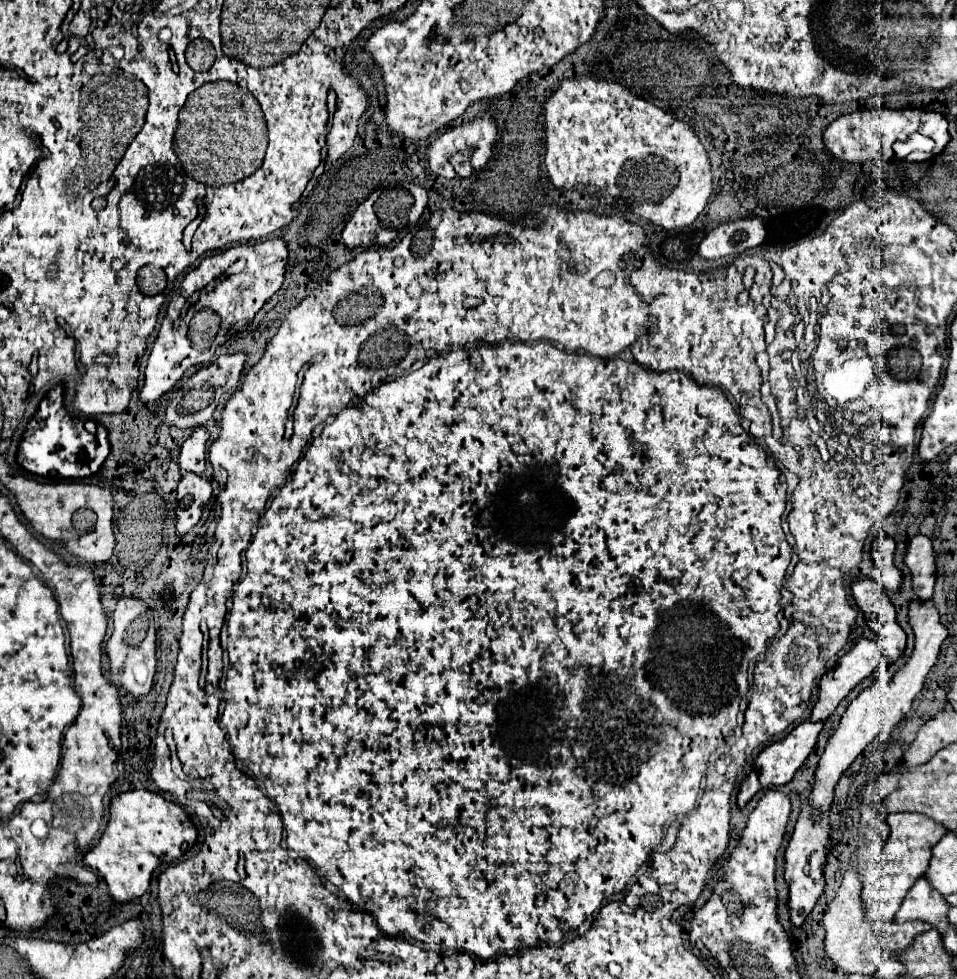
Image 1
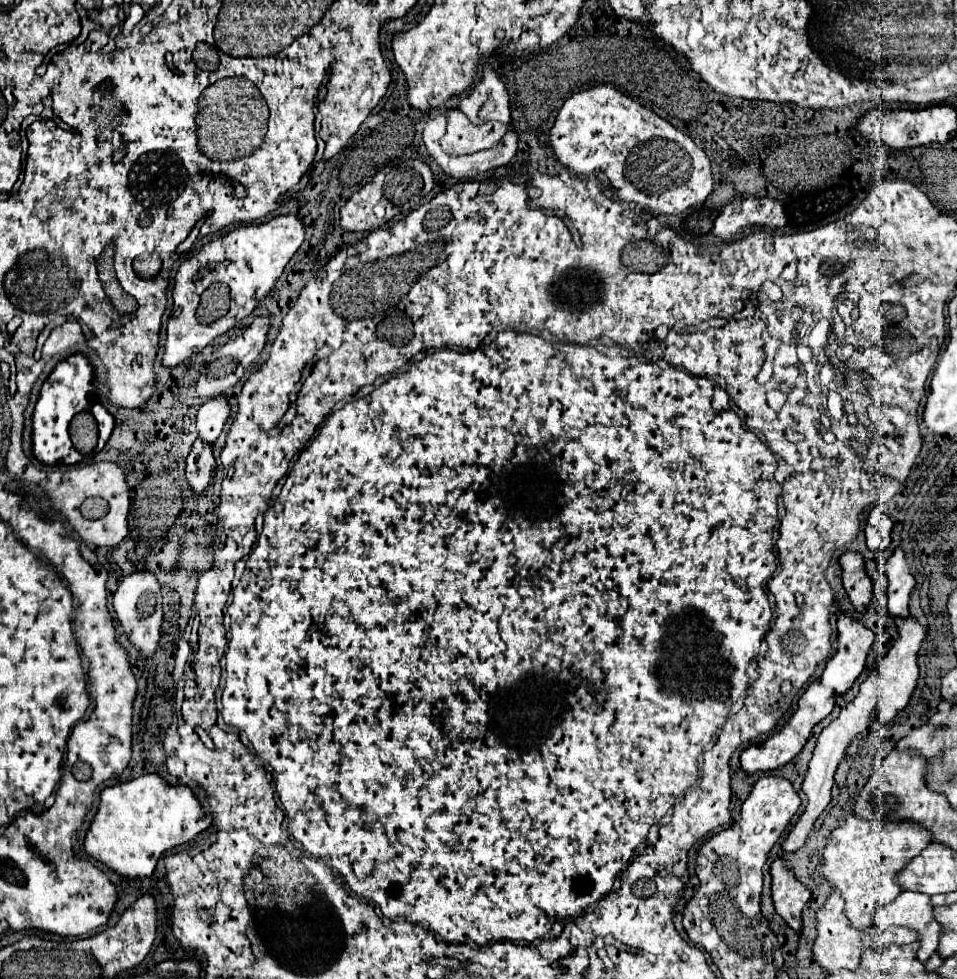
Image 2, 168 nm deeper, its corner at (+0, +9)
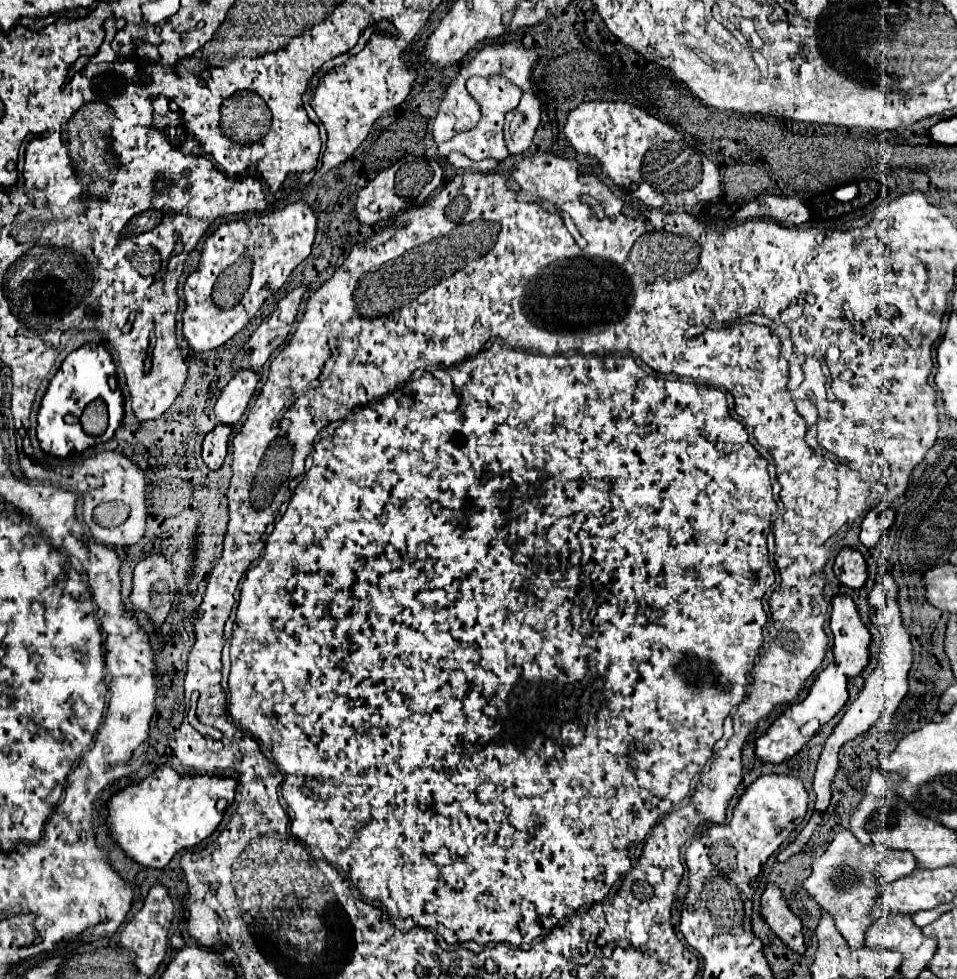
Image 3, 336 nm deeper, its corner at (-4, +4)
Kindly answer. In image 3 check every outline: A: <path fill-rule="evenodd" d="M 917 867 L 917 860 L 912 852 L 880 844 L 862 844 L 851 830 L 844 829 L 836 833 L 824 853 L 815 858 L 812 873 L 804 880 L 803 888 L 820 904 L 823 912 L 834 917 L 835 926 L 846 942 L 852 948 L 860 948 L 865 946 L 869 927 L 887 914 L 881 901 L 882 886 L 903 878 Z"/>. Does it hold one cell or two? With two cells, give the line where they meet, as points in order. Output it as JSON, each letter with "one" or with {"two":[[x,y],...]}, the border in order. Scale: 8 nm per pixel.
{"A":"one"}

